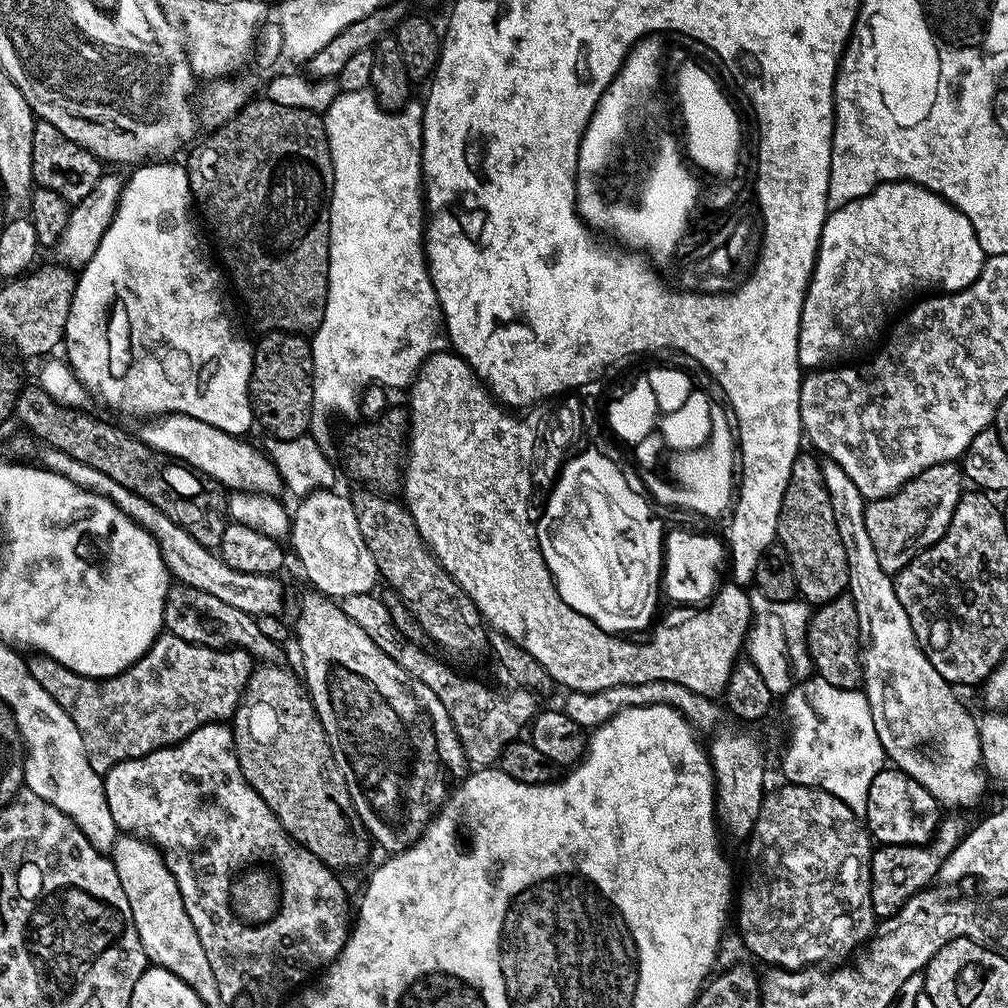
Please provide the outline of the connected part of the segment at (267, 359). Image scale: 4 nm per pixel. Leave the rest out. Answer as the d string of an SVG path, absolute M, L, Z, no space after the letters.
M268 330L263 333L265 336L255 341L254 351L252 353L252 377L248 383L248 390L252 398L252 407L257 421L260 420L273 432L272 436L277 439L296 439L305 435L309 431L312 422L312 346L307 335L299 332L286 332L283 330Z

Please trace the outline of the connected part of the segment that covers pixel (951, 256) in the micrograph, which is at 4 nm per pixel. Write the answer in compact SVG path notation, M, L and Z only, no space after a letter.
M895 180L892 184L880 184L870 194L866 194L857 200L852 200L840 208L831 209L822 226L816 265L812 271L812 277L808 279L808 289L804 295L802 318L800 319L800 329L798 330L798 362L801 369L819 370L839 365L841 362L855 361L852 359L855 356L862 355L867 350L868 343L871 340L878 339L877 341L879 341L881 339L880 324L886 323L885 325L887 325L901 311L900 303L903 302L904 295L907 292L924 292L920 294L961 292L963 288L968 288L976 281L978 274L984 269L985 259L986 253L984 253L982 246L978 242L976 231L970 222L970 218L966 218L966 214L959 212L953 204L948 203L938 194L934 194L929 188L923 188L921 184L911 184L908 180Z

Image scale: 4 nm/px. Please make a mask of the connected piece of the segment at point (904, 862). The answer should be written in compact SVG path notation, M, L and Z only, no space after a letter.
M948 814L943 817L942 826L936 829L936 835L927 844L880 844L872 853L872 906L880 918L887 918L899 912L902 905L917 892L927 889L931 880L935 881L940 875L940 867L946 858L958 846L964 837L966 823L960 814Z

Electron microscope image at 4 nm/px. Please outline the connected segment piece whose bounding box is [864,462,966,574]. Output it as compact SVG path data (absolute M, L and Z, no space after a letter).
M949 462L947 464L935 464L926 470L922 470L922 474L918 474L913 480L907 480L898 491L891 492L889 496L883 496L877 500L868 500L864 505L866 534L870 534L870 543L874 546L874 554L878 554L878 563L882 565L882 570L886 570L889 574L898 573L919 552L924 552L930 545L937 544L946 534L946 530L954 518L954 510L958 506L965 488L966 481L961 465L956 462Z

